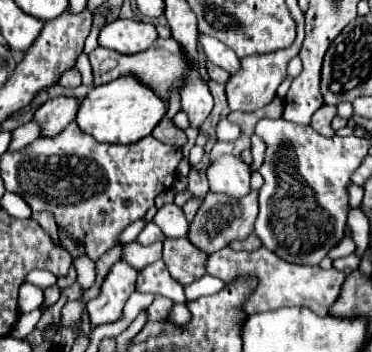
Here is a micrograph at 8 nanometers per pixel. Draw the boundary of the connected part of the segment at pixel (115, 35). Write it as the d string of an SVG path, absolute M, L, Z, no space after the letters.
M121 19L110 22L98 36L98 44L120 54L136 54L152 46L158 38L154 24L134 19Z

